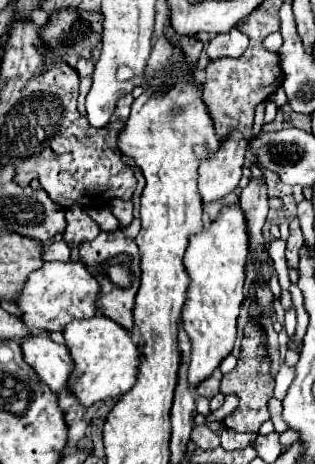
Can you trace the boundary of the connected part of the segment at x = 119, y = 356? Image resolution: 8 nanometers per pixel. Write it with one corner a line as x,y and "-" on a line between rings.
95,314
89,320
71,322
63,330
63,338
73,360
73,374
67,388
77,396
81,406
89,408
107,398
121,396
133,388
139,364
139,348
133,336
117,322

